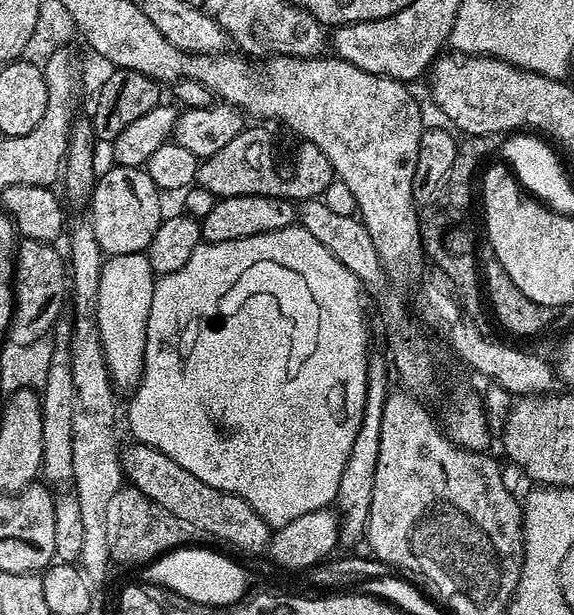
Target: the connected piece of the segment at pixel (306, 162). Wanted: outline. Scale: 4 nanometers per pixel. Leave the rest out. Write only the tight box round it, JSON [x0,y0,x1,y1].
[198,127,334,203]

